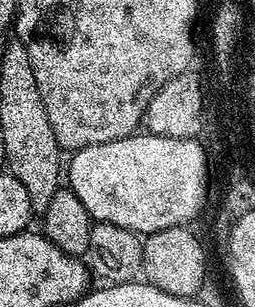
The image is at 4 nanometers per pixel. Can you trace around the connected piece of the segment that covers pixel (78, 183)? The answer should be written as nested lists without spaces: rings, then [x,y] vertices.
[[[137,132],[114,142],[88,146],[76,151],[69,162],[68,189],[79,198],[90,218],[97,222],[119,224],[138,236],[148,236],[176,226],[185,226],[201,210],[201,177],[205,158],[190,138],[170,138],[150,132]]]

